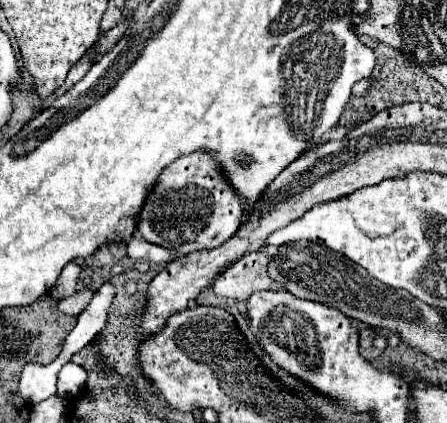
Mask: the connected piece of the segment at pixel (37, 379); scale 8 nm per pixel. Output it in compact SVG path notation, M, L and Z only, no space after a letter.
M60 354L50 366L42 366L36 362L28 362L20 374L20 394L26 402L38 404L56 394L56 376L60 368L70 362L72 356Z

